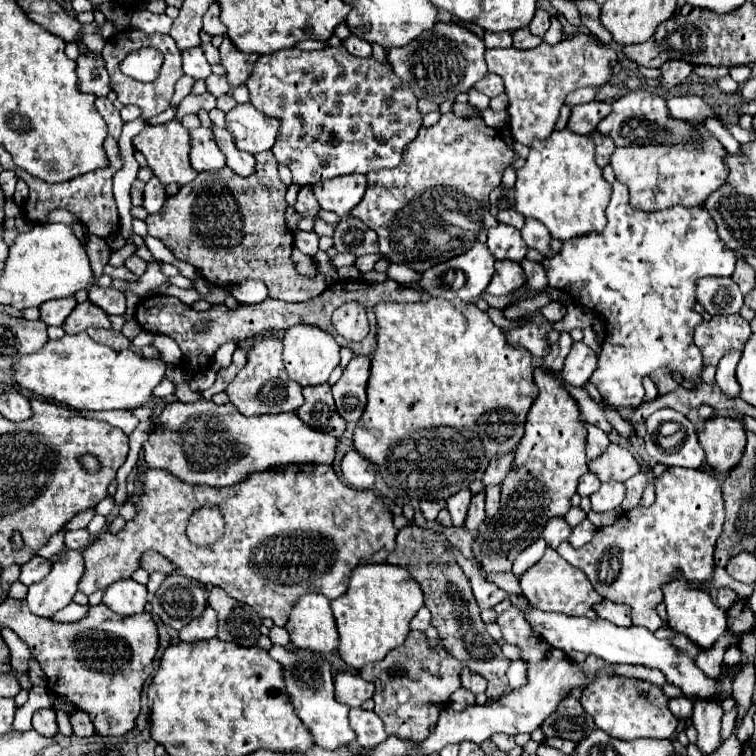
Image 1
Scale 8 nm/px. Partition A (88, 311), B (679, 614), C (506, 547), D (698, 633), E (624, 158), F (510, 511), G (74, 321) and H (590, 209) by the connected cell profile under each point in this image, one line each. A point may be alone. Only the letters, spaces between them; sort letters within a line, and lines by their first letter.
A G
B D
C F
E
H

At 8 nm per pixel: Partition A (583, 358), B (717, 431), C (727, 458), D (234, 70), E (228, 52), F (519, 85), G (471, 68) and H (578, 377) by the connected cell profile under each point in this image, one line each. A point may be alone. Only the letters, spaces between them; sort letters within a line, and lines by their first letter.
A H
B C
D E
F
G

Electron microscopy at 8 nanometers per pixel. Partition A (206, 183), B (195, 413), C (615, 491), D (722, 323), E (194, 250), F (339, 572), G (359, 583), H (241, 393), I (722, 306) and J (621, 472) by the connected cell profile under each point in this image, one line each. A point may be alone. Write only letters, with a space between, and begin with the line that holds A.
A E
B
C
D
F
G
H
I
J

